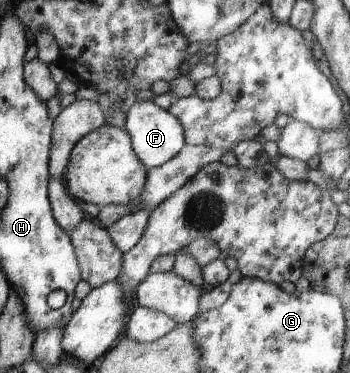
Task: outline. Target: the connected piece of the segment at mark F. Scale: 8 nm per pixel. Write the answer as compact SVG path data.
M138 100L136 104L132 104L128 108L124 128L130 134L131 146L136 157L147 170L160 167L174 159L186 144L181 121L168 110L159 108L154 101Z

